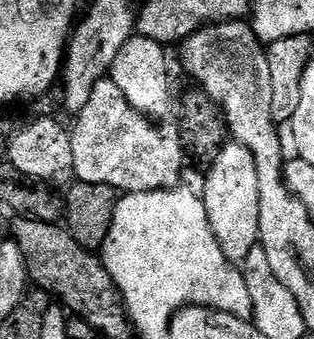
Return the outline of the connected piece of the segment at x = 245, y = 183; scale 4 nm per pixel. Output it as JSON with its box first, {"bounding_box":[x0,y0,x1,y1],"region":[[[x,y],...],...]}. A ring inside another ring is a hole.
{"bounding_box":[201,142,261,261],"region":[[[228,142],[221,149],[217,161],[209,165],[208,171],[211,172],[203,183],[201,198],[213,237],[217,237],[217,245],[221,245],[227,259],[241,261],[249,257],[259,241],[261,189],[257,189],[257,165],[253,161],[253,153],[240,143]]]}

